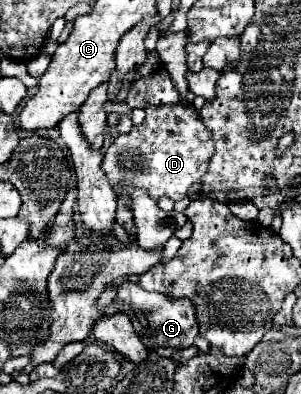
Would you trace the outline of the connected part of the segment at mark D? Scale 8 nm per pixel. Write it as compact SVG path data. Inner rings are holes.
M161 104L147 106L147 118L141 126L133 126L131 134L121 134L105 152L103 170L117 196L131 204L123 194L123 184L131 188L145 188L153 200L169 196L181 200L189 186L201 182L213 156L213 136L203 126L199 112L191 104Z

